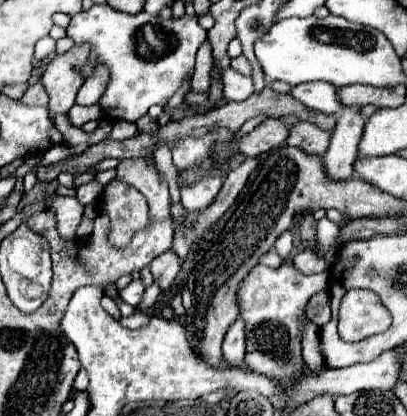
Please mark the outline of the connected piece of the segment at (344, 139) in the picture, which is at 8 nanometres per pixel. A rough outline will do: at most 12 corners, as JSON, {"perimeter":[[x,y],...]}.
{"perimeter":[[360,108],[338,116],[324,154],[330,178],[348,180],[364,130]]}

